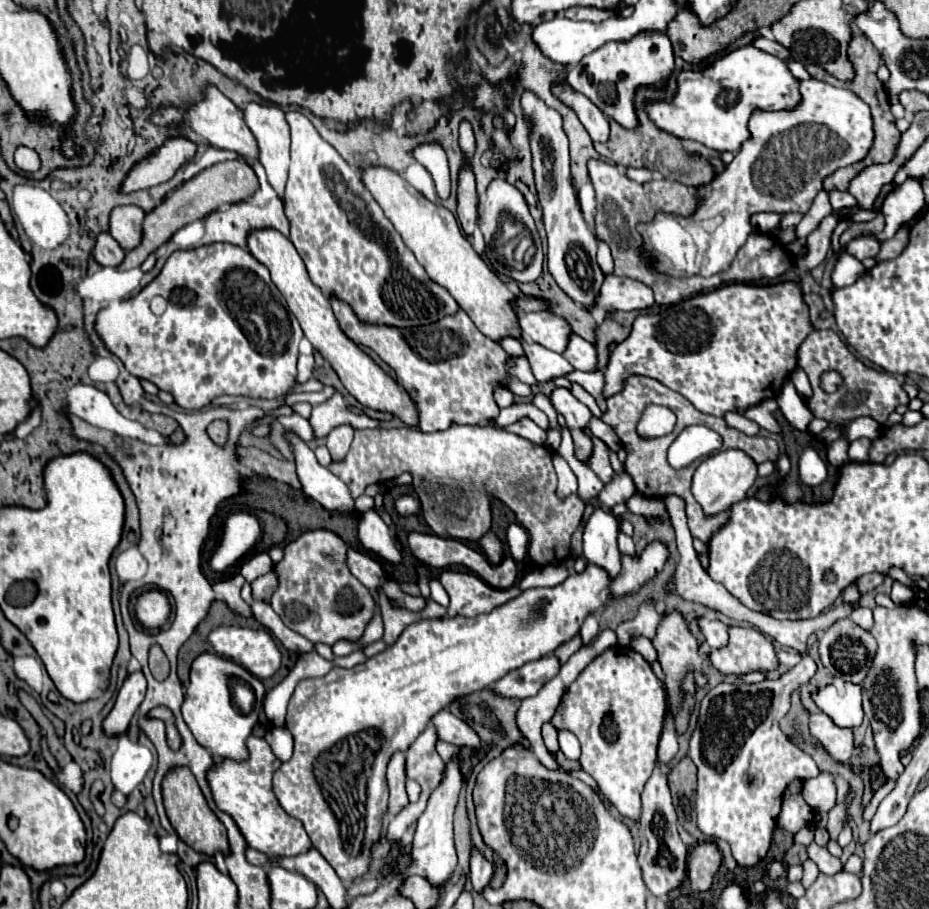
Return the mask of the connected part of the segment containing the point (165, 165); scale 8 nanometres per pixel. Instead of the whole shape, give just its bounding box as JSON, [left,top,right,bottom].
[124,138,196,192]

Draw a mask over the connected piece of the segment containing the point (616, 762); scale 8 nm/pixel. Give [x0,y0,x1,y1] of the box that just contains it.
[552,646,666,820]

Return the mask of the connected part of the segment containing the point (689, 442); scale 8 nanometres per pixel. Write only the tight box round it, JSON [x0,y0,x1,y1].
[668,432,722,468]

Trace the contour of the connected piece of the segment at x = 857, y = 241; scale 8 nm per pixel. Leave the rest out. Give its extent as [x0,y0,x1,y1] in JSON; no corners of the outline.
[846,236,880,260]

